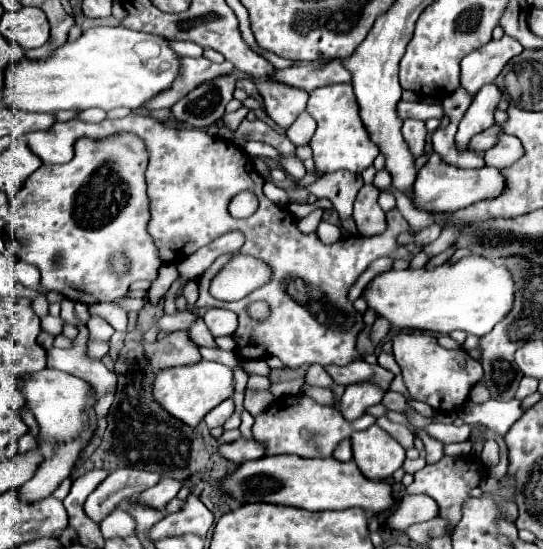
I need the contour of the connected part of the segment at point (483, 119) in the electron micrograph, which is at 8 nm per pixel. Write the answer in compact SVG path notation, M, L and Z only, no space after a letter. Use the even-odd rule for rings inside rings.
M485 85L481 91L473 97L471 107L467 109L465 117L459 123L459 131L455 135L455 145L459 151L469 151L469 141L473 135L489 129L493 121L493 111L497 103L501 101L501 91L497 85Z

